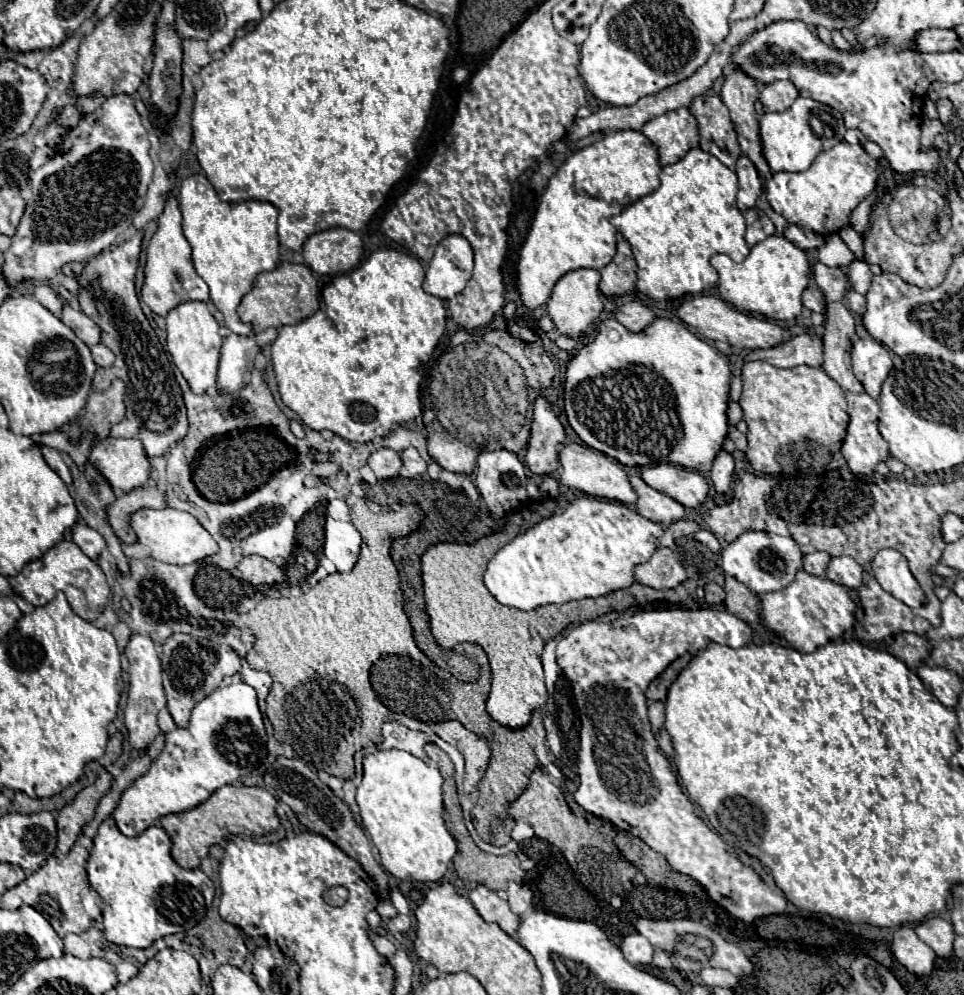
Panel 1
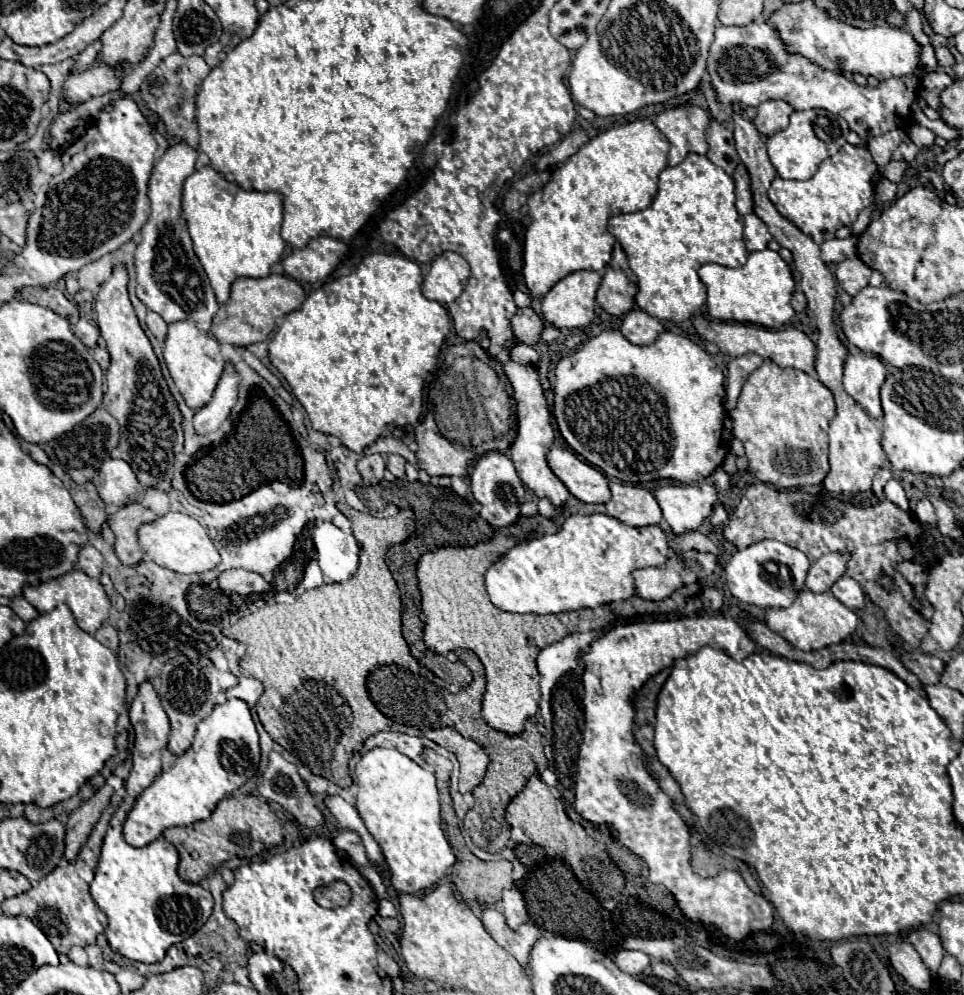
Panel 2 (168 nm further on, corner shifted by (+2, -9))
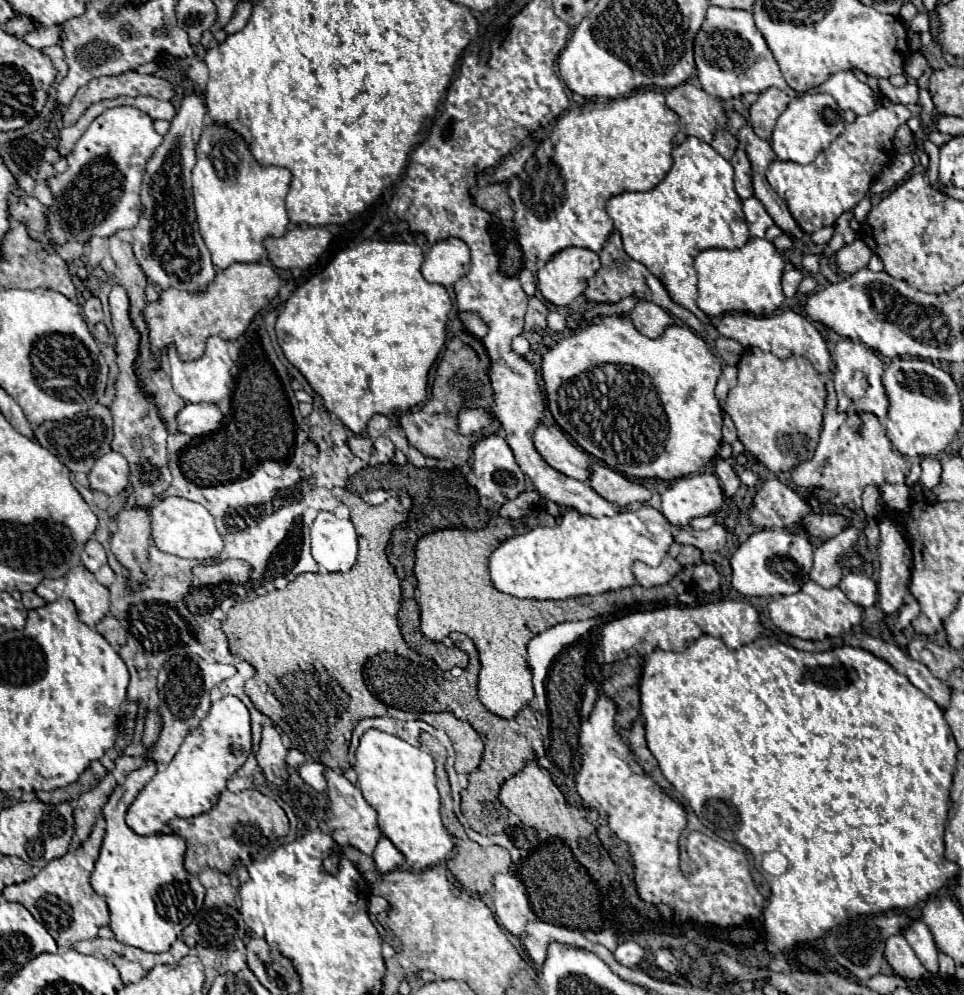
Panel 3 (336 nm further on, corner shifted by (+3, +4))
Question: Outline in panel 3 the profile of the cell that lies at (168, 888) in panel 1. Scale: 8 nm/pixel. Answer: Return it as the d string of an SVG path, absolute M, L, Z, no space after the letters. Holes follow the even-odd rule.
M147 709L143 729L143 747L147 765L131 771L125 783L117 785L109 801L103 805L107 833L101 845L101 855L95 863L95 871L91 873L91 887L109 905L111 911L109 927L115 933L115 939L149 953L169 951L171 943L199 913L205 899L205 887L201 885L201 881L195 875L187 873L183 867L185 841L179 835L157 833L141 837L125 825L129 795L137 795L157 771L157 765L149 757L149 753L155 747L159 731L161 731L159 711Z

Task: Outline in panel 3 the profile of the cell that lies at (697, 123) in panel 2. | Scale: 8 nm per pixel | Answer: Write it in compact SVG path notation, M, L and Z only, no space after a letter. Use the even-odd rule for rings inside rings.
M683 83L667 91L665 103L679 117L679 133L675 135L675 143L683 143L689 135L711 143L713 133L723 129L727 123L719 99L707 95L691 83Z

